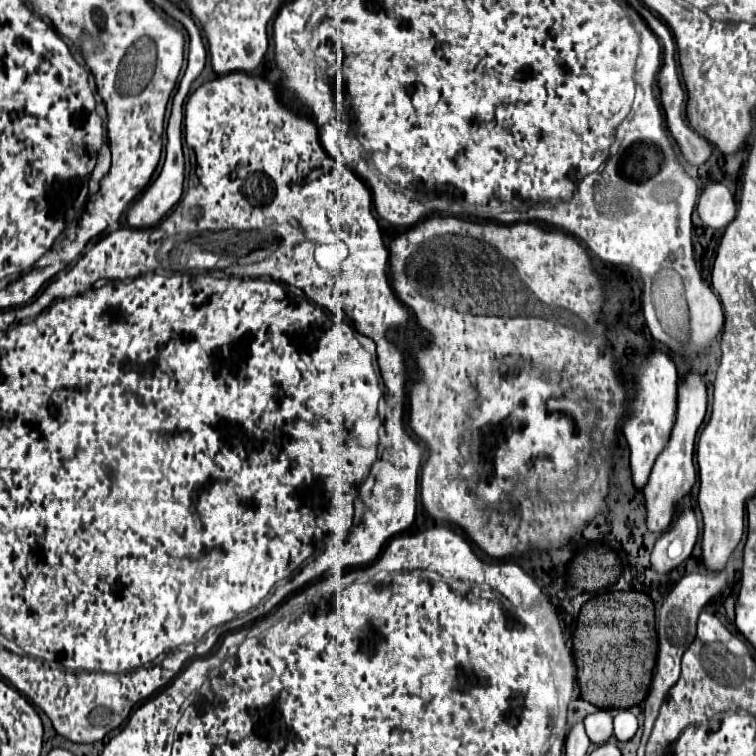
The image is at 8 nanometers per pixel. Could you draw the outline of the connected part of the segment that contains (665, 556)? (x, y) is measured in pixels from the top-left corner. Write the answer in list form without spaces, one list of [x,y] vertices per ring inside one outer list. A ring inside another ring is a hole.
[[[682,509],[672,527],[658,537],[652,551],[652,569],[658,575],[666,575],[686,561],[694,549],[698,537],[698,523],[692,511]]]

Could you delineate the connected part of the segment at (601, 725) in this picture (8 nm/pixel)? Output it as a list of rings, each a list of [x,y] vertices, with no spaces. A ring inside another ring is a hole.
[[[604,709],[592,713],[584,719],[584,729],[592,743],[604,743],[614,735],[612,733],[612,715]]]

